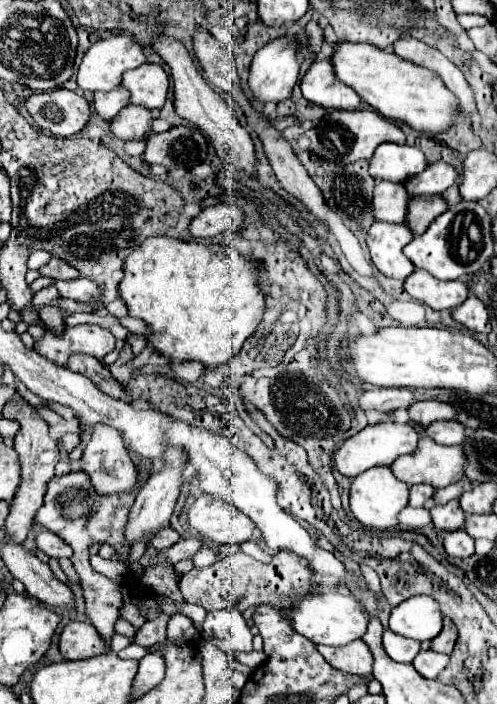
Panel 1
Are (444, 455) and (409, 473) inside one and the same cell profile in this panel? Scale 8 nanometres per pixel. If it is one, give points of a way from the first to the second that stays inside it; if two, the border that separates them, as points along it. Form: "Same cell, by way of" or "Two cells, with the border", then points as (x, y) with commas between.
Same cell, by way of (426, 456)

